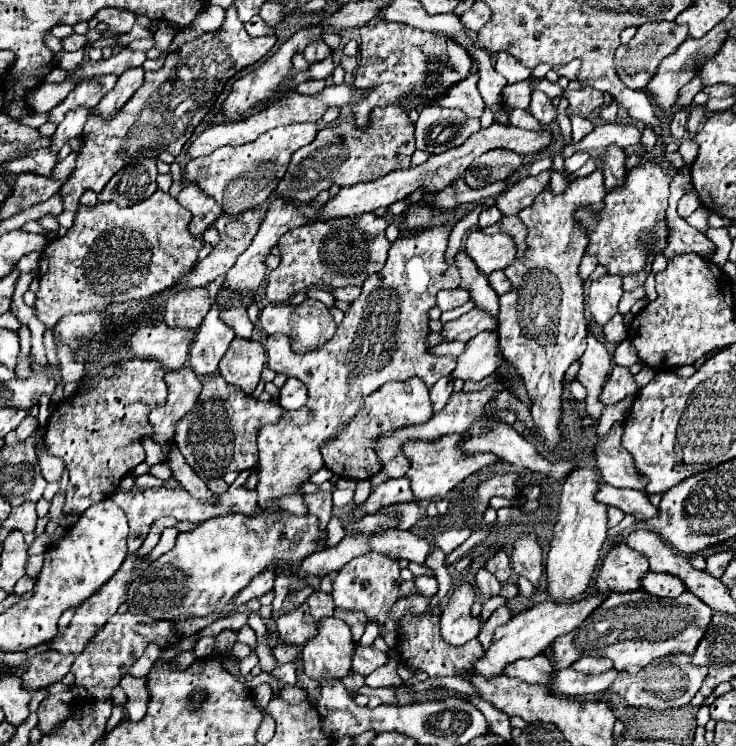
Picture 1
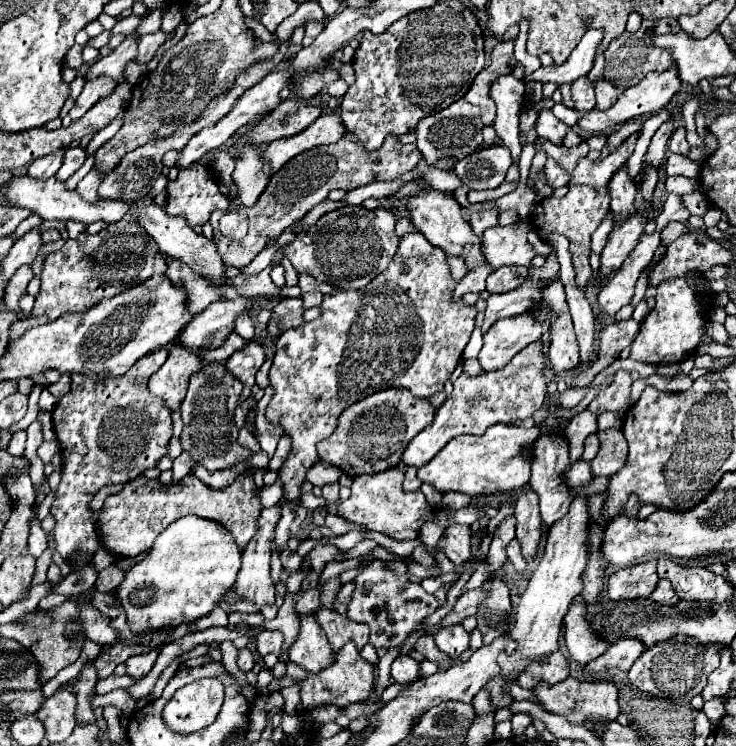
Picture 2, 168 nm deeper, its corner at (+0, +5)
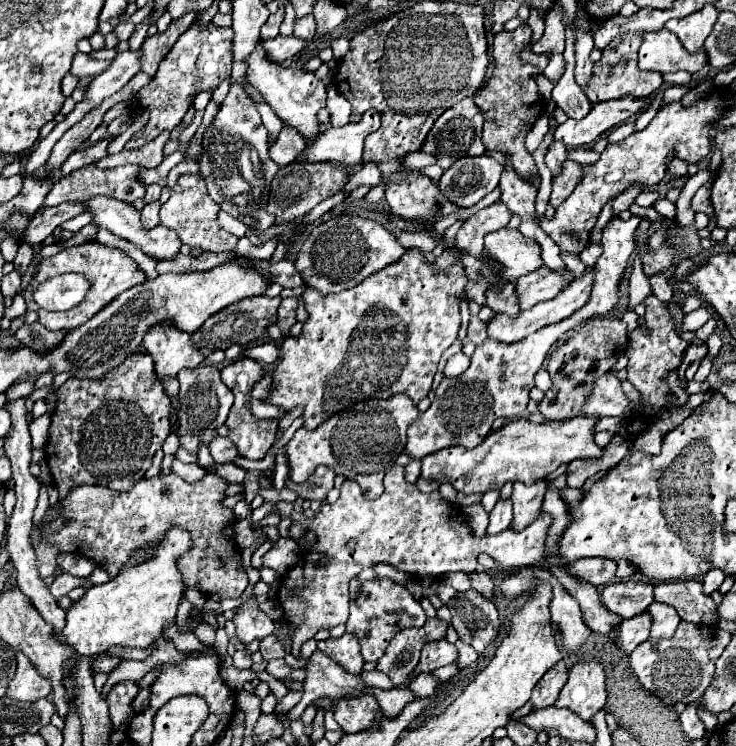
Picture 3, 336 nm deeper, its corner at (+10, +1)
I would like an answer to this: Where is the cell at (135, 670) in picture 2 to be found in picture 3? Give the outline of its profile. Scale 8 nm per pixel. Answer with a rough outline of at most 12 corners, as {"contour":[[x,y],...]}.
{"contour":[[135,682],[113,686],[105,700],[113,726],[123,730],[135,714],[131,702],[139,688]]}

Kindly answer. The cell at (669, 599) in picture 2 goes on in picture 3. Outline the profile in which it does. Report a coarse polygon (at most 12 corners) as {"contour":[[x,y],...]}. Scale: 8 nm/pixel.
{"contour":[[661,602],[647,610],[653,616],[651,638],[671,638],[679,614]]}

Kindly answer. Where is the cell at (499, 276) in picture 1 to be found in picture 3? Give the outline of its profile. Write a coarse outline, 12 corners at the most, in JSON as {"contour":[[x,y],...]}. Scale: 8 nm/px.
{"contour":[[511,282],[487,290],[487,306],[507,316],[521,314]]}

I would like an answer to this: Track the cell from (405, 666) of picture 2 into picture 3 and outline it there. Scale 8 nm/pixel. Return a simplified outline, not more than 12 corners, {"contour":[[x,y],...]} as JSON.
{"contour":[[419,674],[409,682],[419,698],[435,694],[441,680],[433,674]]}

